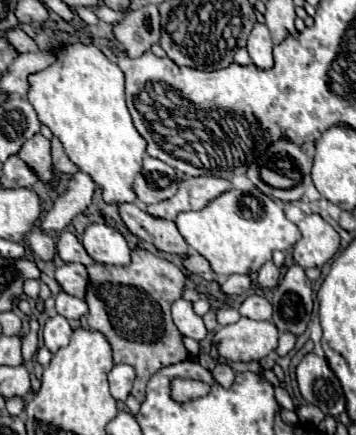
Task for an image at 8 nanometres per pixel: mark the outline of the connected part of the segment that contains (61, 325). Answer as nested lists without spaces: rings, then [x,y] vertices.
[[[56,314],[44,326],[44,344],[50,352],[56,352],[58,348],[68,344],[70,334],[72,334],[72,328],[70,328],[68,320],[64,316]]]

